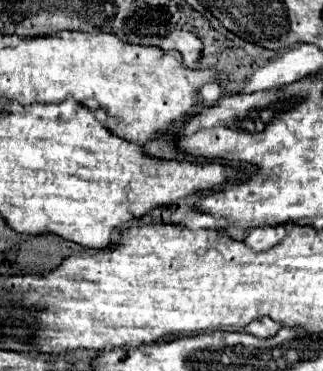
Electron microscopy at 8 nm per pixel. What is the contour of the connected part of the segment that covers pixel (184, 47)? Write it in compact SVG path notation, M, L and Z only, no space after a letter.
M171 32L161 44L161 48L171 48L171 50L179 50L183 54L183 62L189 68L199 68L199 60L201 60L201 50L203 50L203 42L195 32Z

